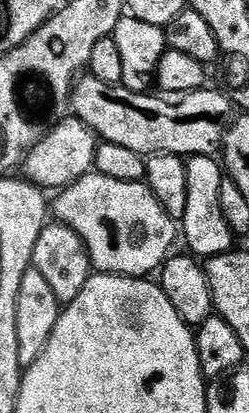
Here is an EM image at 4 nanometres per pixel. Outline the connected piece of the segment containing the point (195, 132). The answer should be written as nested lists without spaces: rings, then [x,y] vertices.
[[[98,81],[96,84],[90,84],[90,88],[75,87],[72,92],[78,97],[78,104],[82,104],[82,116],[86,116],[86,126],[99,141],[122,146],[124,150],[132,150],[143,158],[152,156],[213,157],[224,144],[224,137],[228,131],[228,121],[231,119],[232,100],[229,95],[223,94],[221,96],[218,92],[199,90],[185,93],[181,97],[182,104],[168,104],[161,100],[161,98],[164,99],[161,95],[158,97],[127,91],[121,93],[122,100],[109,100],[106,97],[106,91],[108,91],[107,85]]]

